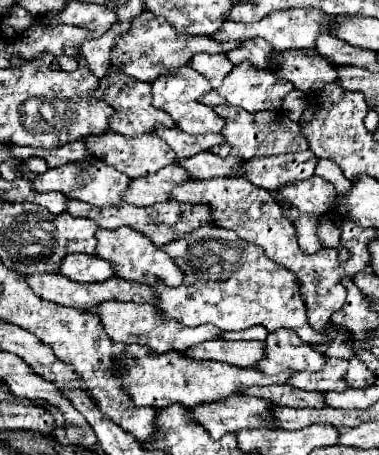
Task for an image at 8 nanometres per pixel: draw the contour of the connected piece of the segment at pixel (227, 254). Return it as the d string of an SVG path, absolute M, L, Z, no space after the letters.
M202 226L186 238L162 246L162 250L176 260L186 276L184 284L178 288L168 288L164 284L154 286L158 294L156 306L162 310L164 318L176 318L184 326L214 324L220 330L246 330L256 324L264 326L268 332L292 328L306 344L324 344L328 358L350 360L356 354L356 348L348 344L340 328L328 326L324 332L312 332L296 274L270 260L260 246L240 240L234 232Z

